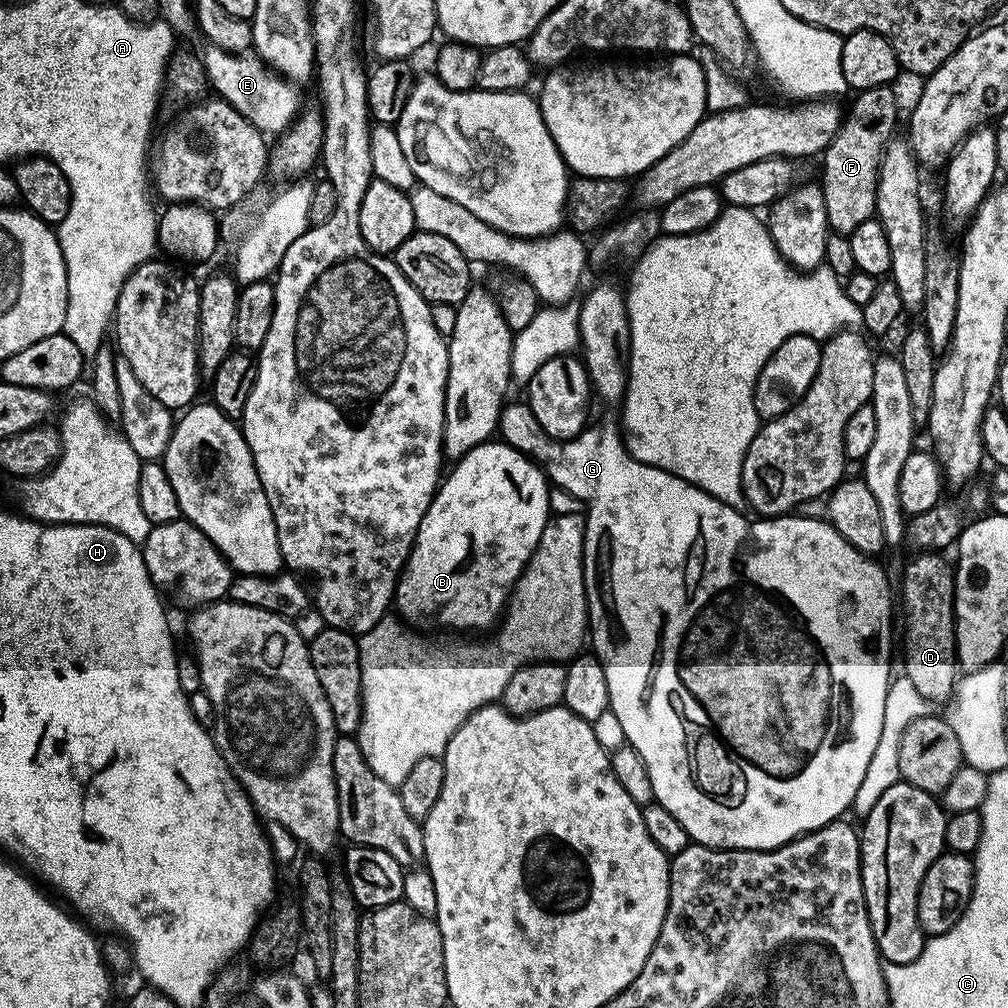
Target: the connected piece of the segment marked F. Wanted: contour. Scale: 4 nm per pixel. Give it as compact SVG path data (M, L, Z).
M891 87L865 88L855 93L856 101L846 108L838 134L822 153L824 160L824 201L828 227L833 233L847 236L862 222L876 215L880 159L896 128L896 96Z

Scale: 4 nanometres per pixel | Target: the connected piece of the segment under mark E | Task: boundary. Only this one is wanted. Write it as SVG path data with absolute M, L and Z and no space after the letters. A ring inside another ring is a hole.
M208 44L202 52L204 72L208 76L211 91L219 99L238 111L263 134L279 134L300 115L300 92L295 83L285 80L278 72L272 71L255 54L229 54L218 46Z

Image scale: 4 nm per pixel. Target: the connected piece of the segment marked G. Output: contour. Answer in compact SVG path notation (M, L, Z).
M526 402L520 404L505 403L500 412L500 423L498 425L498 436L505 444L512 448L517 448L524 456L530 456L541 468L544 469L545 476L555 487L562 492L568 492L574 498L578 498L584 503L586 509L586 519L584 521L584 585L588 595L588 623L590 625L590 644L593 644L595 655L599 656L606 670L606 686L608 687L608 706L611 715L616 715L616 720L620 723L620 728L624 731L627 747L638 750L642 762L646 762L646 774L650 774L650 786L654 786L656 795L655 803L660 804L682 826L688 831L689 841L705 844L707 848L749 848L755 852L765 852L771 848L781 848L798 836L806 832L817 832L822 826L832 823L833 820L841 819L852 806L854 794L858 794L858 786L862 786L862 777L866 775L866 766L870 766L870 758L874 755L874 746L878 746L878 737L882 734L882 710L886 710L886 694L890 683L888 676L888 663L892 660L892 600L894 604L894 588L888 585L888 576L884 573L884 568L879 564L879 559L865 556L842 534L833 524L828 523L827 519L820 518L815 520L812 516L800 516L801 514L785 514L771 518L751 518L747 520L743 511L732 508L728 504L723 504L718 498L706 494L698 486L670 474L666 470L658 470L646 462L638 462L628 452L628 445L624 443L622 428L619 423L612 420L600 420L589 423L584 431L579 432L572 440L555 440L553 436L547 436L538 426L538 418L530 410Z

